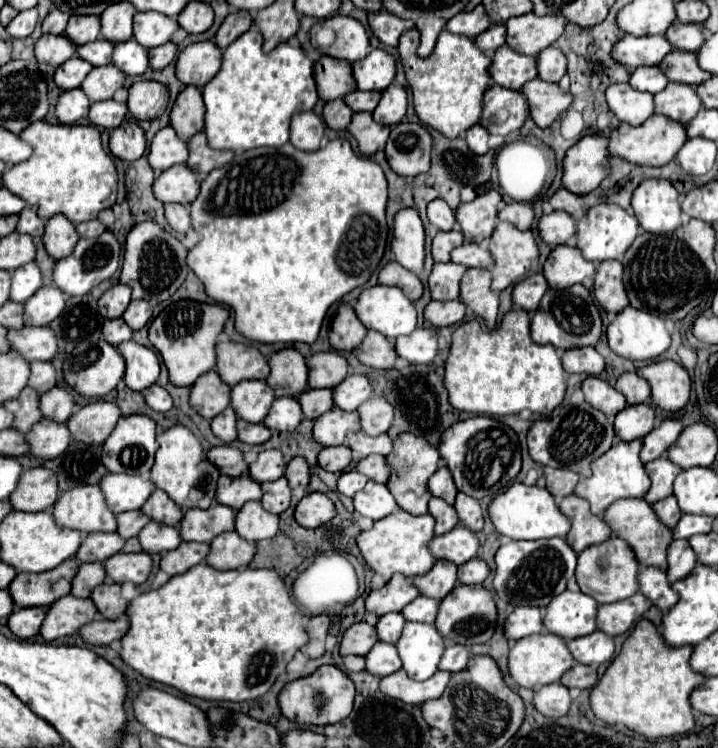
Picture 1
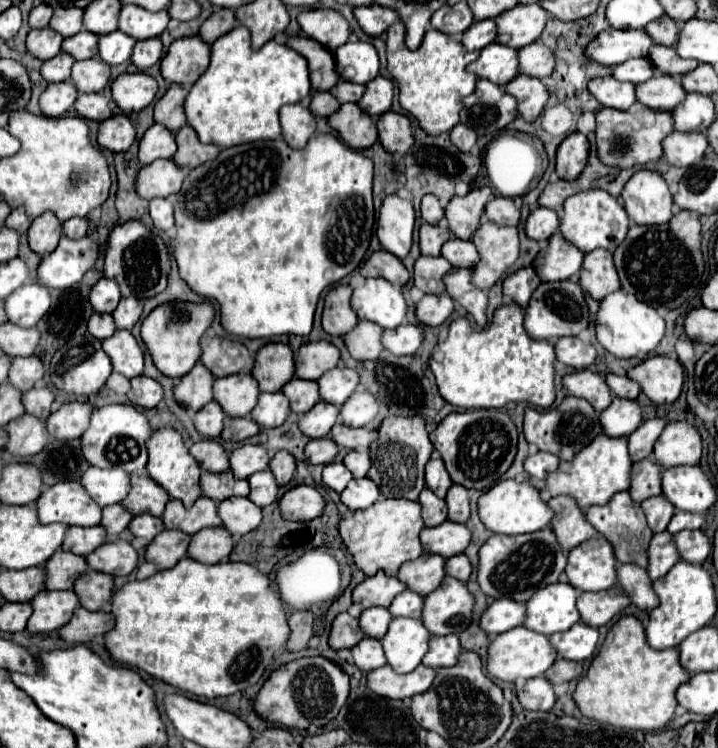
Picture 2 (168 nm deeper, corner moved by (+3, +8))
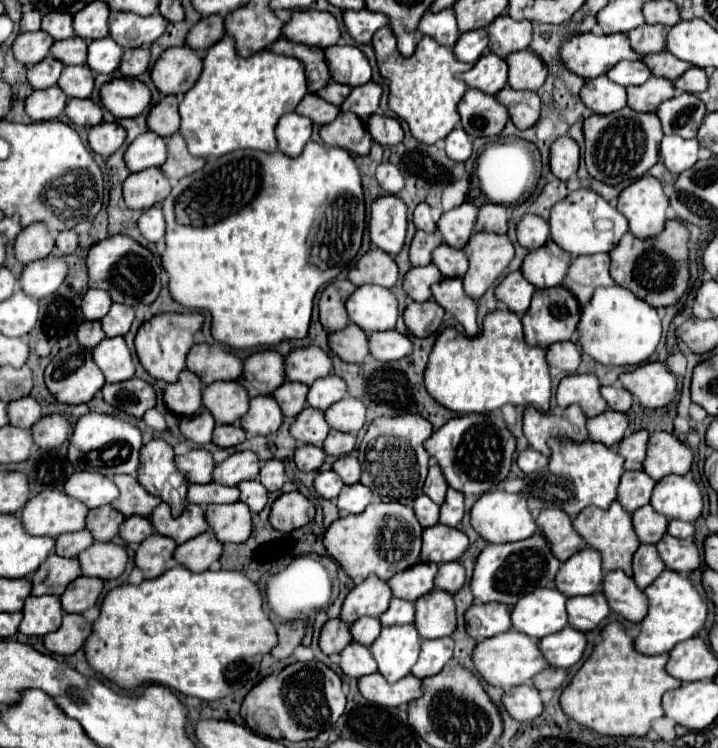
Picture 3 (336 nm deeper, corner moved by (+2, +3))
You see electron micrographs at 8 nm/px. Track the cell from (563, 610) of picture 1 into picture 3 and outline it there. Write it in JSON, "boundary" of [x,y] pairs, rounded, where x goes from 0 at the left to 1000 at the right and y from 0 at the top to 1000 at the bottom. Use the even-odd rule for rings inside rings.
{"boundary":[[[747,786],[716,807],[710,832],[716,842],[738,853],[772,848],[791,837],[788,797],[774,786]]]}

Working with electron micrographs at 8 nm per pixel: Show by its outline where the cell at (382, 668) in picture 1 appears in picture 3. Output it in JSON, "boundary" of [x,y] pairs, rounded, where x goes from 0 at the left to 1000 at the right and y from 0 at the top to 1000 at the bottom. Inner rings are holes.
{"boundary":[[[487,858],[474,872],[474,893],[487,906],[501,906],[501,904],[510,904],[510,901],[518,901],[526,896],[526,890],[521,888],[521,882],[515,877],[515,869],[496,858]]]}

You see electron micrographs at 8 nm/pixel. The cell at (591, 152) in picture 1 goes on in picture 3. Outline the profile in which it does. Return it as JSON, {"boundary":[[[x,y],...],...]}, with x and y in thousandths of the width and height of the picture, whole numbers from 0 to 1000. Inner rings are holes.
{"boundary":[[[780,182],[766,195],[766,227],[777,241],[791,241],[805,227],[808,198],[794,182]]]}

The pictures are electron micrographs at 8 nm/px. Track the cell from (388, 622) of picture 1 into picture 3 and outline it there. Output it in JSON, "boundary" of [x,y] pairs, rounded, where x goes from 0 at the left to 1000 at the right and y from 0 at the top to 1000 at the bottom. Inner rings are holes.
{"boundary":[[[499,826],[490,840],[487,840],[487,848],[493,853],[493,858],[504,861],[504,864],[515,864],[524,853],[526,853],[526,845],[532,842],[529,837],[529,829],[526,826]]]}

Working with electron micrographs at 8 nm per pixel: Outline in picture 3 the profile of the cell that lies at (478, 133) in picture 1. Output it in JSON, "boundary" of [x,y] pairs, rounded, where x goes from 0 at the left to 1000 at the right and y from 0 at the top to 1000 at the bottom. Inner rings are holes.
{"boundary":[[[635,168],[624,182],[621,182],[621,206],[632,214],[632,217],[649,217],[657,206],[657,187],[655,182],[641,171]]]}

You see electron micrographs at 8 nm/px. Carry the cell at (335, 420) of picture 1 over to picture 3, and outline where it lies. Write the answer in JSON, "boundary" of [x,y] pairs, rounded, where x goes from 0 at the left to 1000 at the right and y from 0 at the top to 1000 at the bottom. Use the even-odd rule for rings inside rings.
{"boundary":[[[423,545],[404,570],[404,580],[412,591],[437,594],[437,596],[448,596],[457,578],[460,578],[460,570],[454,567],[451,551],[440,545]]]}

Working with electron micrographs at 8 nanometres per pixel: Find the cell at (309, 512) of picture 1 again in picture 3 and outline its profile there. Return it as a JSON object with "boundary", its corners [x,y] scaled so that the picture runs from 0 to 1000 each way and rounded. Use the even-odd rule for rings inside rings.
{"boundary":[[[401,658],[382,668],[376,679],[376,701],[382,709],[407,711],[426,703],[437,693],[435,671],[418,658]]]}

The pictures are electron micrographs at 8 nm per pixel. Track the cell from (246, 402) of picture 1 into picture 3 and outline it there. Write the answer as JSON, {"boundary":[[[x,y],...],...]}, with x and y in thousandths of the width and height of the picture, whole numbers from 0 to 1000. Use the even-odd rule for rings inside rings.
{"boundary":[[[295,511],[281,521],[281,540],[304,567],[329,567],[343,553],[348,532],[331,511]]]}

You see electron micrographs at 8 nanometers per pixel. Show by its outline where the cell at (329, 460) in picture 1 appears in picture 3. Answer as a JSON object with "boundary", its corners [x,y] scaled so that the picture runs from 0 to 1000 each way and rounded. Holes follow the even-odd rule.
{"boundary":[[[415,596],[409,604],[412,626],[421,631],[440,631],[451,620],[451,602],[446,596]]]}

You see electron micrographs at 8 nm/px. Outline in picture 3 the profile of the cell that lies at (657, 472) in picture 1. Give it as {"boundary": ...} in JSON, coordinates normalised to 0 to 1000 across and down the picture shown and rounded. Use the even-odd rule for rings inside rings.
{"boundary":[[[869,631],[866,644],[861,650],[861,671],[872,684],[883,684],[905,671],[905,660],[911,655],[911,642],[897,631]]]}

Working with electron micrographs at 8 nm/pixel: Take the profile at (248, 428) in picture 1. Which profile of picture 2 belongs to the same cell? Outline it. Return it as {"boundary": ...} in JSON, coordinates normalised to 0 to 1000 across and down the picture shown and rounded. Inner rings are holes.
{"boundary":[[[316,557],[308,579],[311,590],[341,590],[361,579],[361,568],[350,557]]]}

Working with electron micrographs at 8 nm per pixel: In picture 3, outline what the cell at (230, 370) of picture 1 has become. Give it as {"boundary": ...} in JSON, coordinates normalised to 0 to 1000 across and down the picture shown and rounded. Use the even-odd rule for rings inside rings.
{"boundary":[[[270,460],[259,476],[259,492],[270,497],[284,516],[301,508],[331,508],[337,500],[337,484],[304,460]]]}

